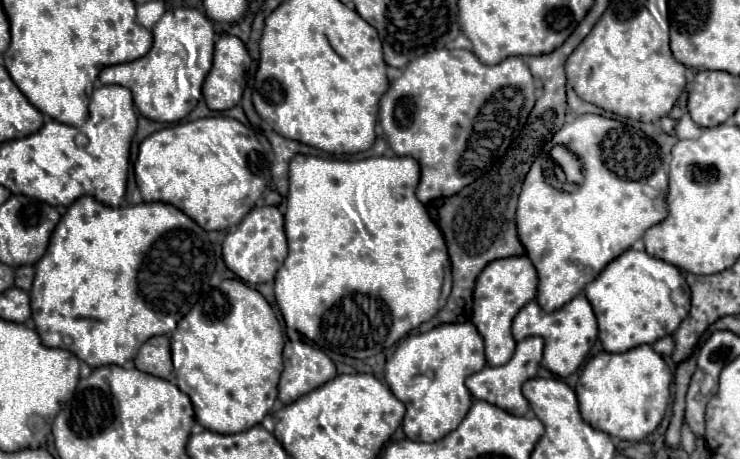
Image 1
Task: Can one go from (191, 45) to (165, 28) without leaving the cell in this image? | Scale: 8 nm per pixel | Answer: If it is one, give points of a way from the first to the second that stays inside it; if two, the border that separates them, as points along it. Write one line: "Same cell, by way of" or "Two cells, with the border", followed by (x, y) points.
Same cell, by way of (191, 43)

